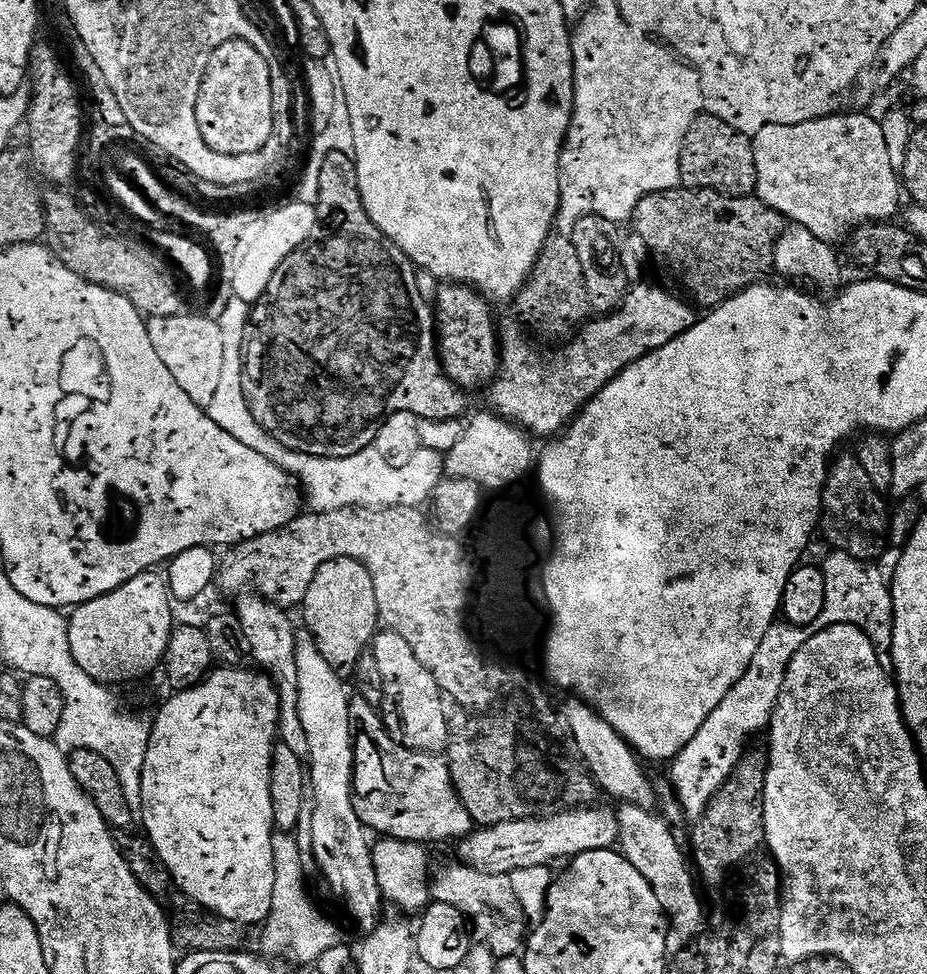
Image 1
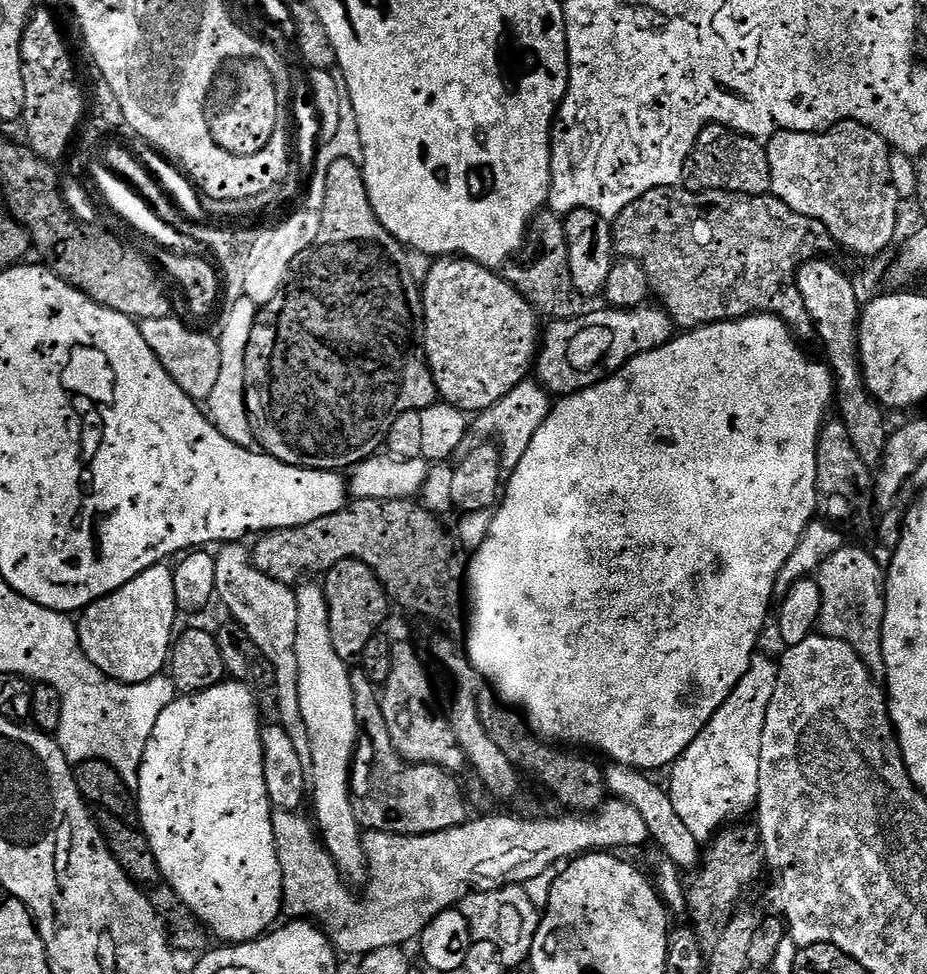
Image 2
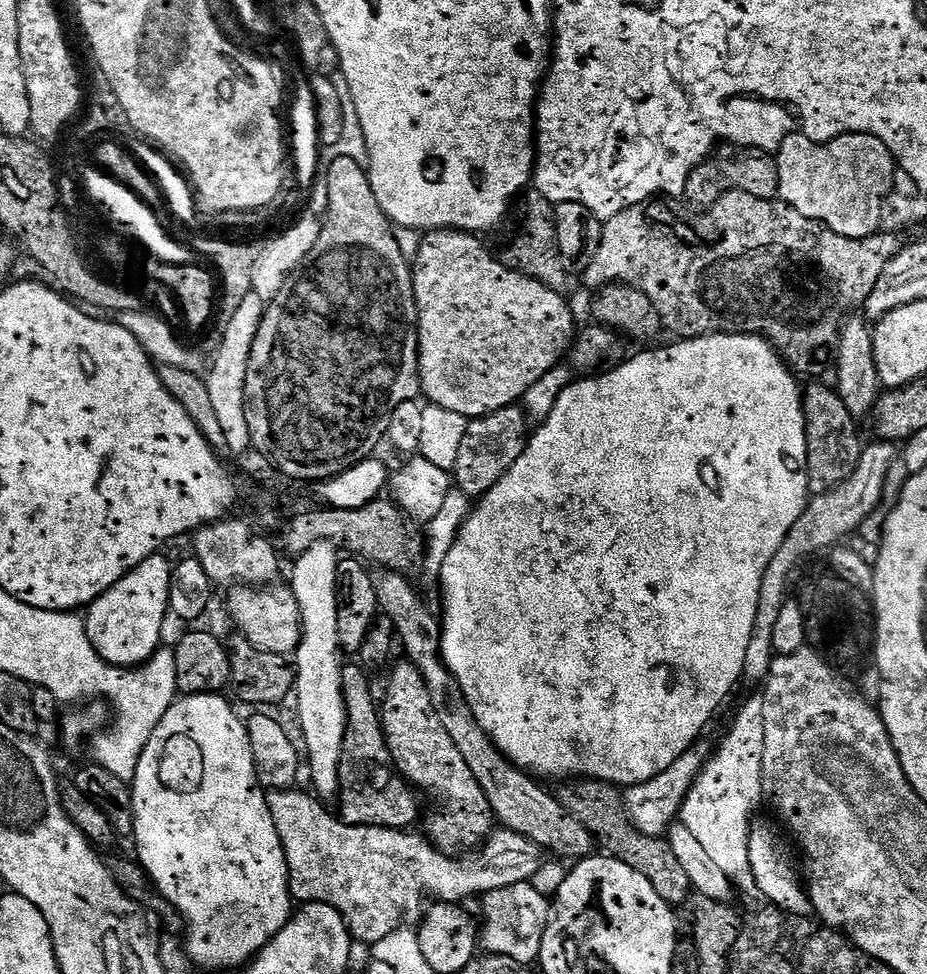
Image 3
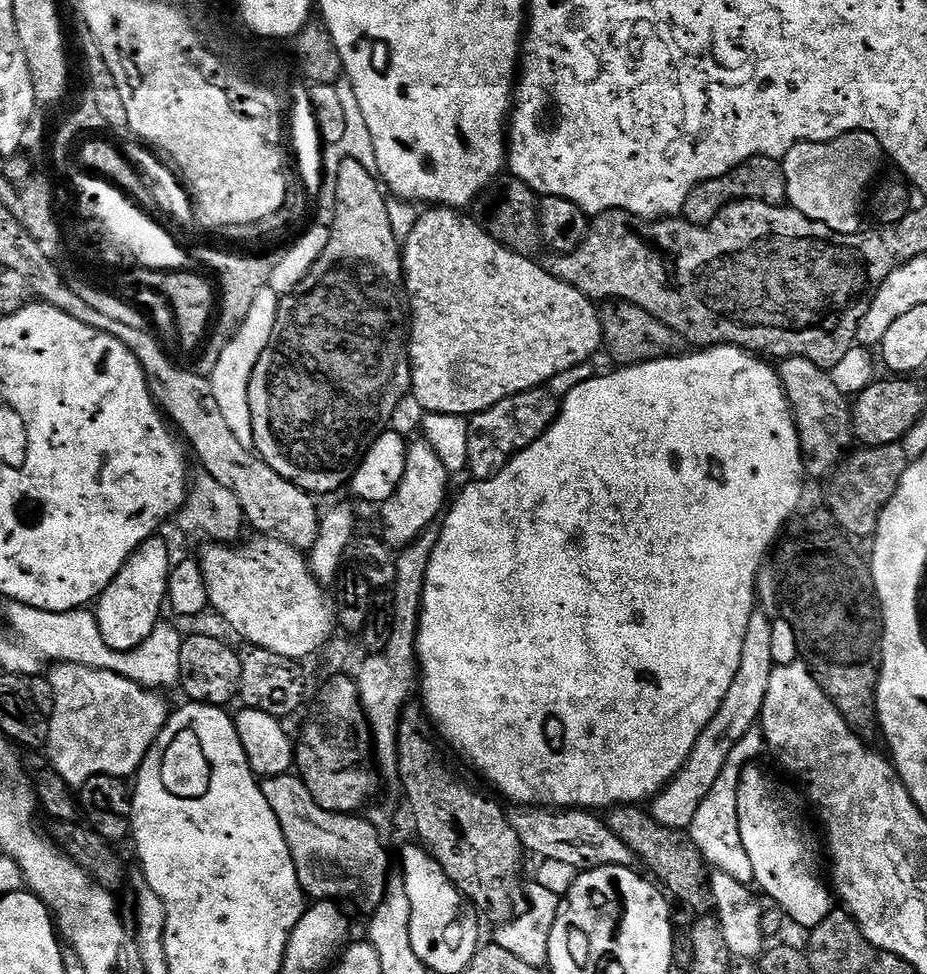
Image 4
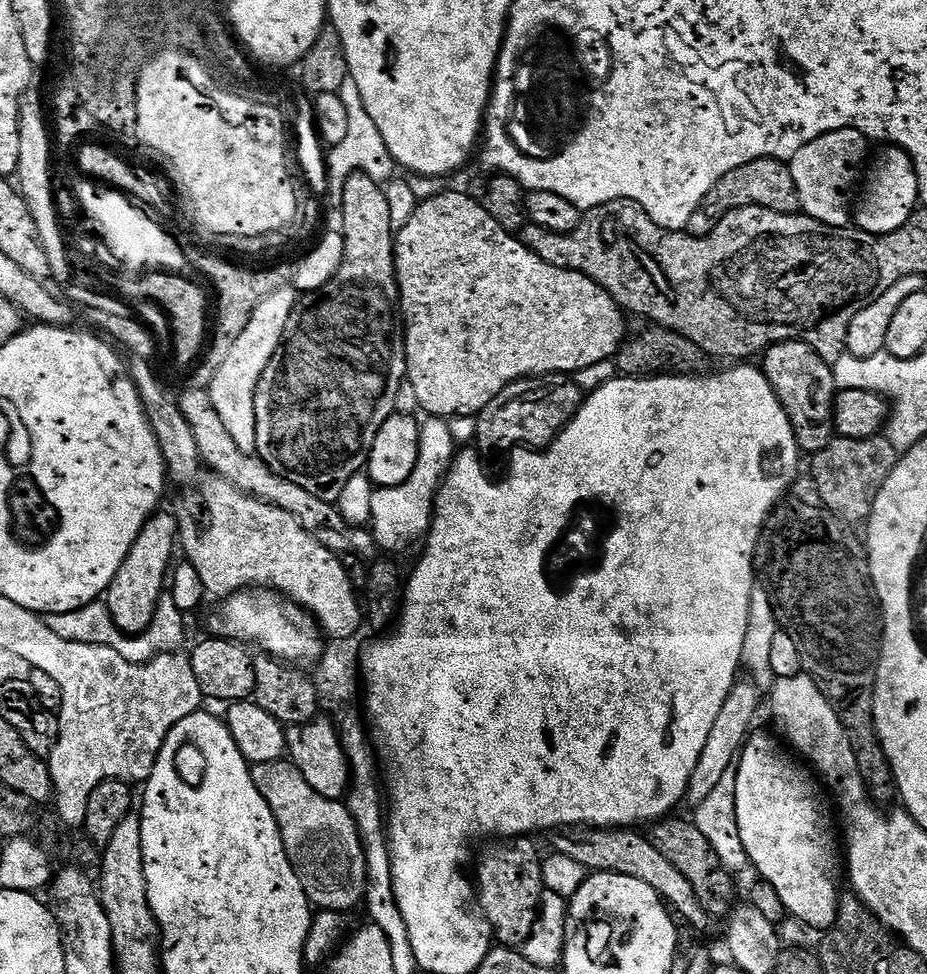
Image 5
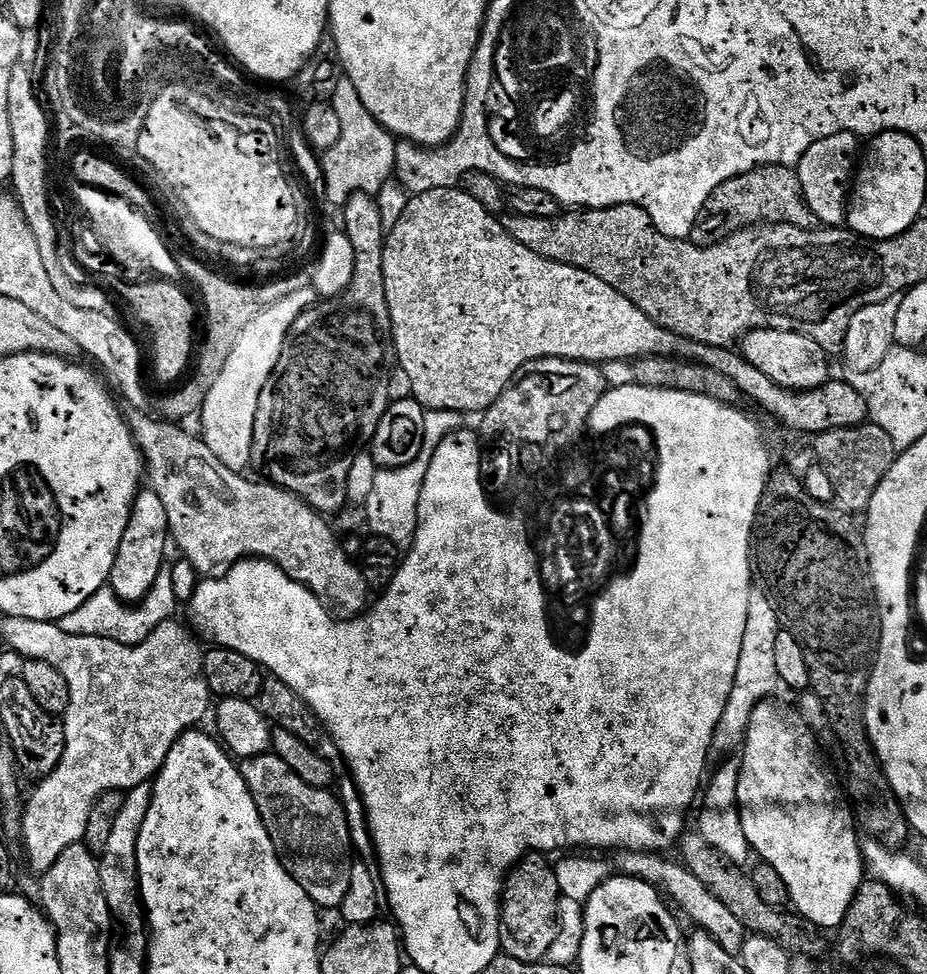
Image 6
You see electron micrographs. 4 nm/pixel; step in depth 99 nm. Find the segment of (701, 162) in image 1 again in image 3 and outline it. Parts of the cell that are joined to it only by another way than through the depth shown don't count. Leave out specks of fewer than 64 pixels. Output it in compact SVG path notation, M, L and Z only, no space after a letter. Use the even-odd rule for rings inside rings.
M728 146L721 147L719 152L720 156L713 155L711 158L705 158L692 171L686 182L682 196L683 199L686 198L693 204L693 206L691 205L693 209L707 210L727 192L745 192L746 194L754 194L754 198L762 198L763 200L777 199L780 190L778 166L769 153L762 151L761 148L733 150Z

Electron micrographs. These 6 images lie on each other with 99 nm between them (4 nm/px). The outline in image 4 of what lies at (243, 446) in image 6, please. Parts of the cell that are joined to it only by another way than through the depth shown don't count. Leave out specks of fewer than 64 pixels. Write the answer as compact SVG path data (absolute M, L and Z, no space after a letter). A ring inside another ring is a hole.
M271 286L258 290L254 303L250 306L250 314L242 322L242 326L230 338L226 350L222 350L222 358L218 358L218 366L214 366L210 377L214 399L226 418L234 438L238 438L241 446L255 449L254 422L250 418L250 378L254 374L254 366L258 366L258 358L262 358L262 350L270 342L274 334L274 322L278 318L278 310L282 297Z

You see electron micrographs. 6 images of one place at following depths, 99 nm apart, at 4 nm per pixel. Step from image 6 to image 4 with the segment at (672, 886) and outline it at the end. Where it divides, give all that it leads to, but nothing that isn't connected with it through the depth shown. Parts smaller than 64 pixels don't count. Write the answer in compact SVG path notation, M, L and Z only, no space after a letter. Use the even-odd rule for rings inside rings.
M516 806L508 812L508 821L514 826L518 838L522 842L525 853L536 855L540 860L550 862L566 862L576 868L577 873L589 872L592 868L602 866L622 866L632 868L637 863L637 858L618 834L610 830L610 826L595 811L581 810L579 808L565 808L557 810L551 806Z

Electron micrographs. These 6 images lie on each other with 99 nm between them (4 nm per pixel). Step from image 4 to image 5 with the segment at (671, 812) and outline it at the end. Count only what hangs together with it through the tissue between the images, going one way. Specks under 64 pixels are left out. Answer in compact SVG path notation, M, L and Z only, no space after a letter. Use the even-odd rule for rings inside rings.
M737 679L714 722L714 730L710 730L710 738L706 738L706 750L702 750L702 758L698 758L698 766L694 768L694 774L690 778L686 797L689 805L695 806L706 802L706 798L710 798L710 793L718 787L718 782L722 782L723 776L733 771L734 761L739 757L753 731L752 719L760 708L760 696L761 689L757 688L751 679Z

